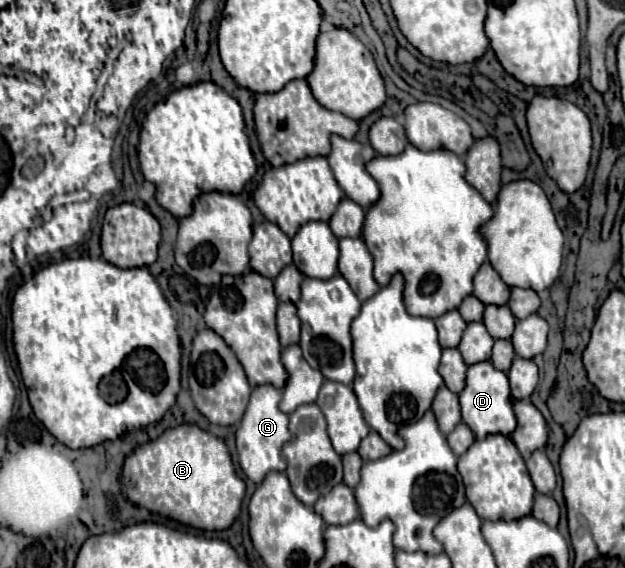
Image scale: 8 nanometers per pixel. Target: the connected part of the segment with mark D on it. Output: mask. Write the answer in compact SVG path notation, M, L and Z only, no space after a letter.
M492 362L472 364L466 372L466 388L458 394L462 406L462 418L474 432L476 440L486 438L488 434L512 434L516 428L514 402L508 386L508 376L502 370L496 370Z

